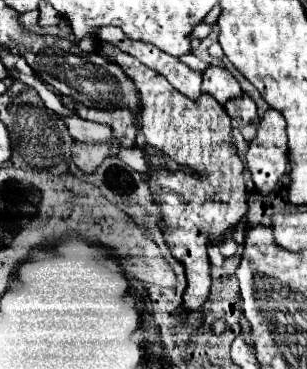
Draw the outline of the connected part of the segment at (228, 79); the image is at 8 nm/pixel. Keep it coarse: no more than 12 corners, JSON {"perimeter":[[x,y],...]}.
{"perimeter":[[222,66],[202,72],[202,92],[220,104],[242,94],[238,80]]}

